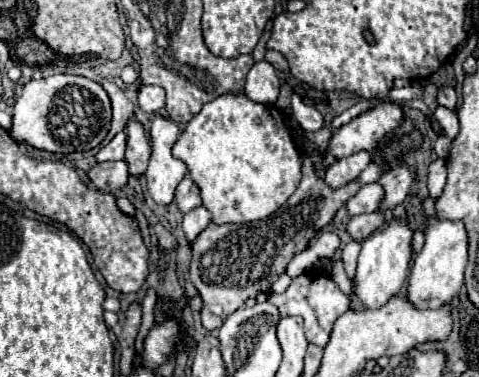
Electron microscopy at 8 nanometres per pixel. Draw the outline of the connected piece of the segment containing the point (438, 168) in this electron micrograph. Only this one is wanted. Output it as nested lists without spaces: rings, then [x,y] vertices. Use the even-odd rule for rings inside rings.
[[[437,159],[429,165],[429,195],[433,199],[439,199],[445,183],[447,183],[447,165],[445,159]]]

